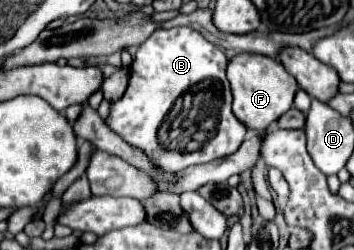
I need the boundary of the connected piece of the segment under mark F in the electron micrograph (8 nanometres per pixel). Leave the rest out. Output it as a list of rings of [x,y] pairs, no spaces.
[[[240,53],[230,59],[226,73],[234,95],[232,111],[240,119],[240,123],[244,123],[250,131],[256,131],[256,133],[266,131],[294,105],[298,83],[276,59],[256,55],[256,53]]]

